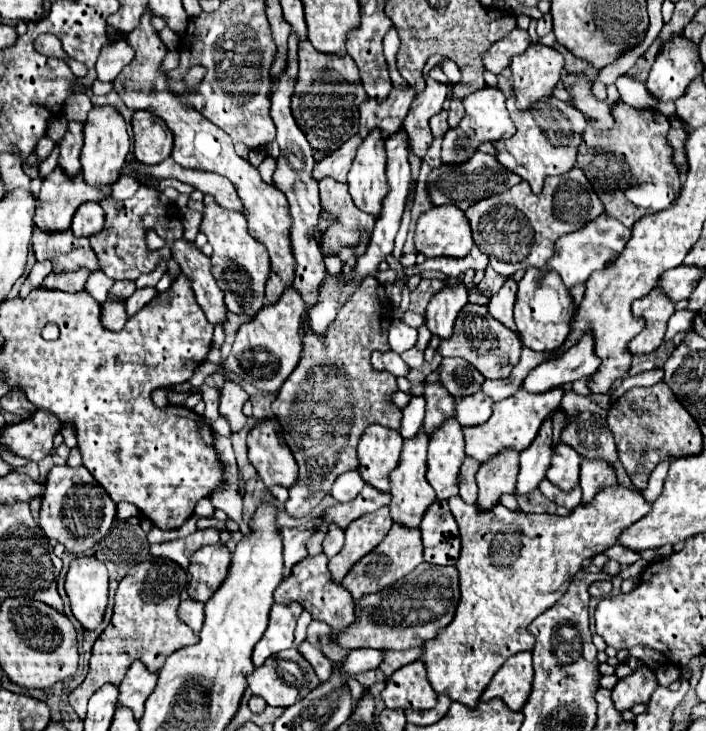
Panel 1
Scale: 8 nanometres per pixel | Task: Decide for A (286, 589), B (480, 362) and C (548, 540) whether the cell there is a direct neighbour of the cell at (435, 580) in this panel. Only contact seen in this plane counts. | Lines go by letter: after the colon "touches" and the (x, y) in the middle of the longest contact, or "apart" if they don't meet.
A: touches (351, 620)
B: apart
C: touches (455, 608)

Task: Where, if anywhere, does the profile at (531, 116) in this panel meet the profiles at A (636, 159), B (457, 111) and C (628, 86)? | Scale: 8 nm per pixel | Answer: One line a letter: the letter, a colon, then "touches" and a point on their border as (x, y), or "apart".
A: touches (579, 141)
B: apart
C: apart

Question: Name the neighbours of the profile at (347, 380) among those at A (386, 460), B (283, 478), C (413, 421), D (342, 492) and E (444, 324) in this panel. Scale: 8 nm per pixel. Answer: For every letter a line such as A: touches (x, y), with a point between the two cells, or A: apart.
A: touches (363, 432)
B: touches (288, 448)
C: touches (399, 419)
D: touches (338, 477)
E: apart

